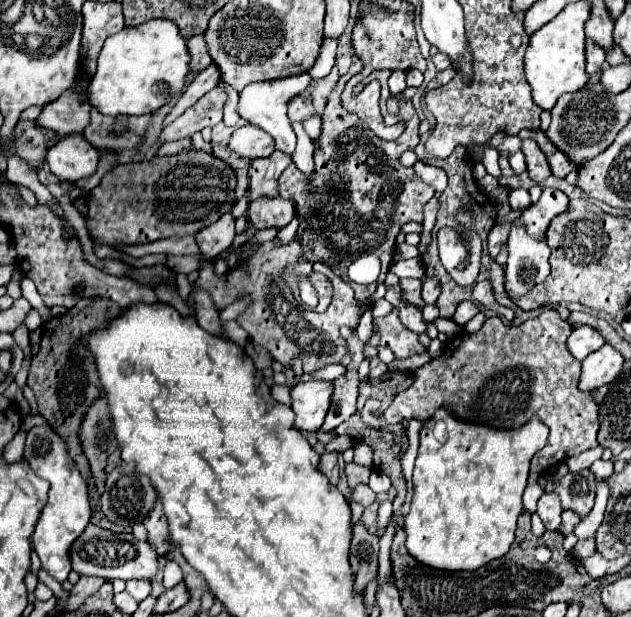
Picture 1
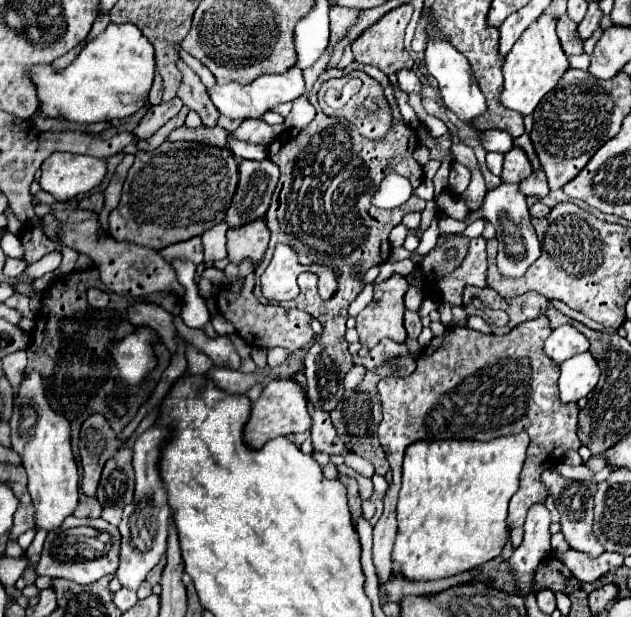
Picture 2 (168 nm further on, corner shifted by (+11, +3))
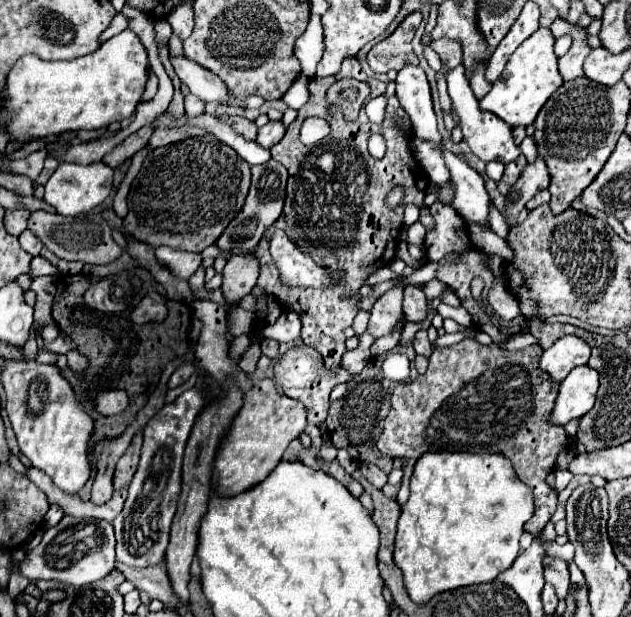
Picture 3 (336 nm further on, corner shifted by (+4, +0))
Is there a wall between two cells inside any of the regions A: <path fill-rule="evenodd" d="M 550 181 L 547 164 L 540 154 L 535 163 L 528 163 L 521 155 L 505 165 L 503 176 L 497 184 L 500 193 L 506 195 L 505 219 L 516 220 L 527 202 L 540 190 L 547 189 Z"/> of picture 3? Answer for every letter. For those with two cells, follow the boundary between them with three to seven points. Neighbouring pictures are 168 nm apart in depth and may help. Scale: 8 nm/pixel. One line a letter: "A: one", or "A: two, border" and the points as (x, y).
A: two, border (529, 163), (521, 171), (506, 195)

